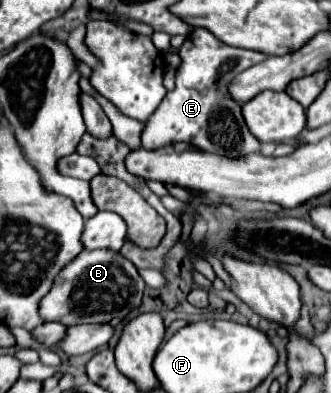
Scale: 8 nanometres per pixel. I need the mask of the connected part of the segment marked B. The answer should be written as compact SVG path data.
M84 250L56 278L52 290L40 302L40 316L46 322L62 322L66 326L86 322L124 320L142 304L144 280L138 268L114 250Z

